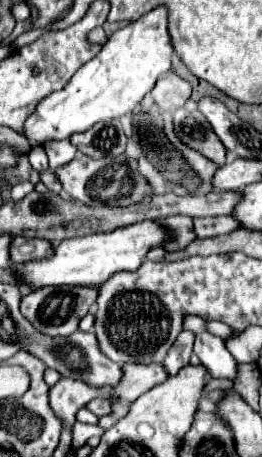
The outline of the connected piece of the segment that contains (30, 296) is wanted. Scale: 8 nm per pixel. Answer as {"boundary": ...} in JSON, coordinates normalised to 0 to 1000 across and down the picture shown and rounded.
{"boundary":[[[164,628],[88,646],[80,654],[80,685],[164,729],[218,737],[218,733],[271,733],[294,724],[302,698],[332,689],[347,663],[370,654],[370,628]]]}

